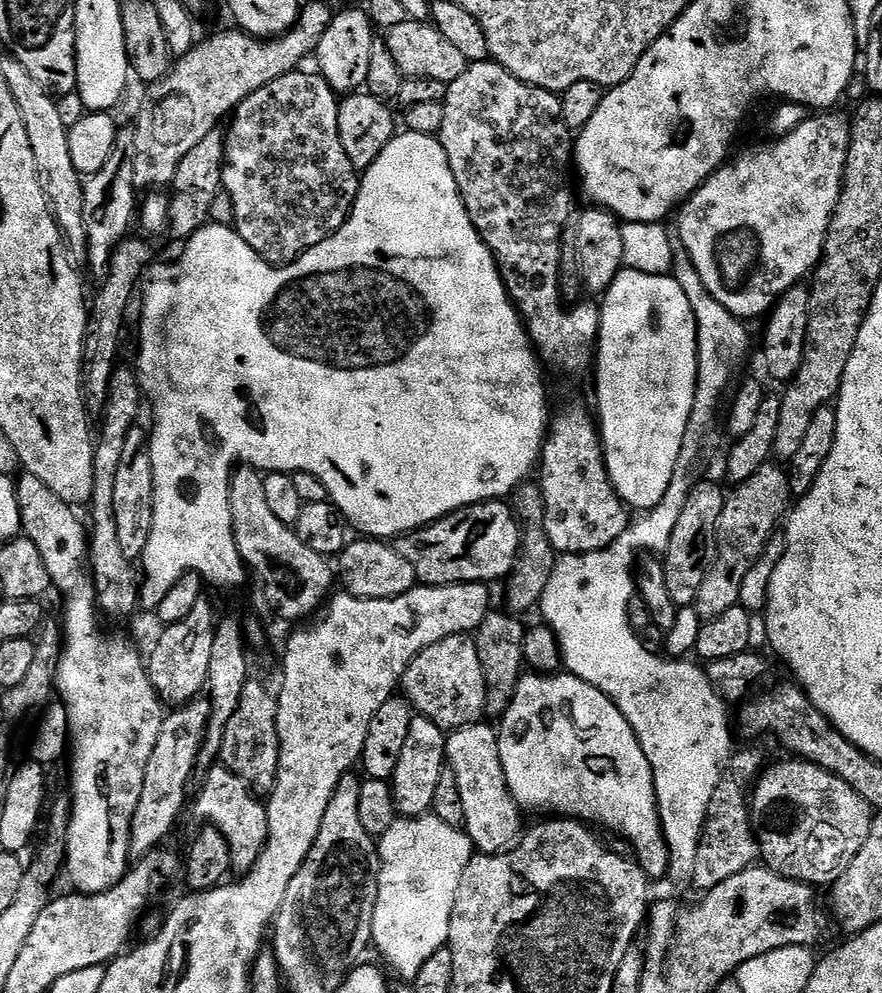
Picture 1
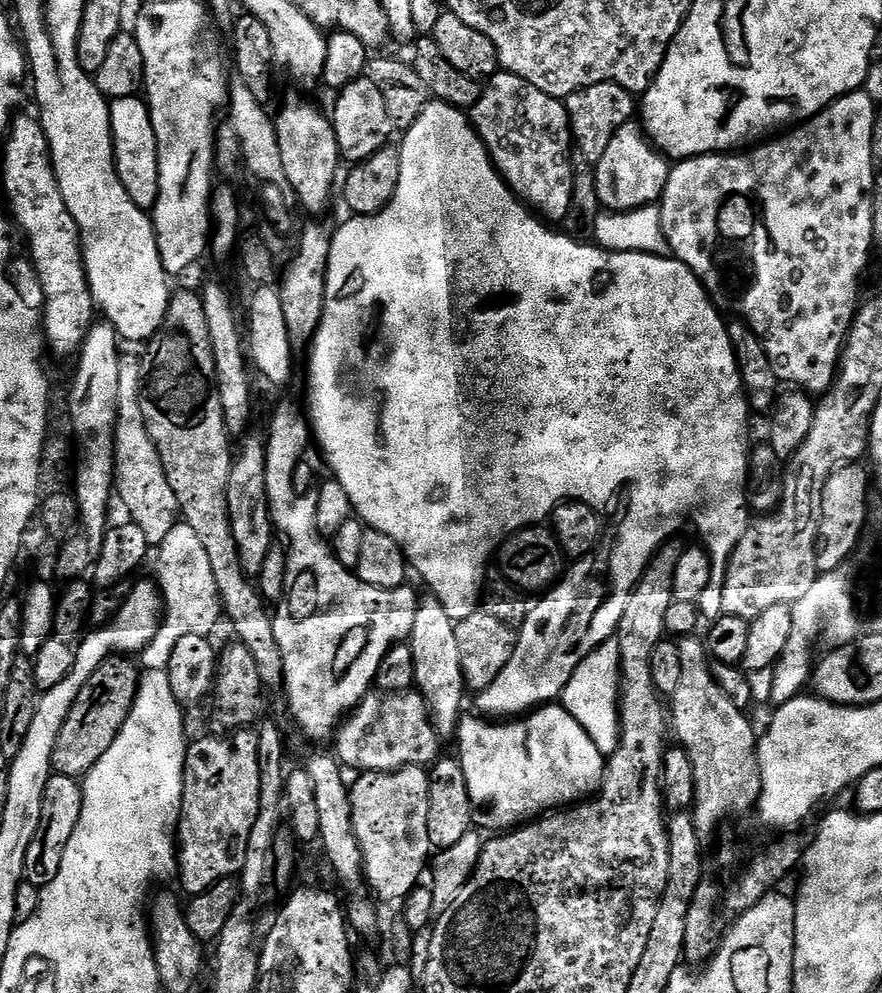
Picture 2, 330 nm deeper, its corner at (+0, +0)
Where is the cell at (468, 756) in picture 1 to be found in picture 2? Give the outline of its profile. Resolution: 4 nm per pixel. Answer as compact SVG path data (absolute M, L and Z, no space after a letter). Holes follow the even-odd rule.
M428 594L417 603L416 613L414 614L414 630L410 637L410 647L414 654L414 670L416 671L415 687L428 704L428 710L432 713L432 725L436 728L436 733L442 738L457 735L462 711L460 707L464 704L464 692L466 685L464 675L462 674L462 657L458 655L458 634L456 633L456 624L446 614L442 602L438 602L435 596Z

